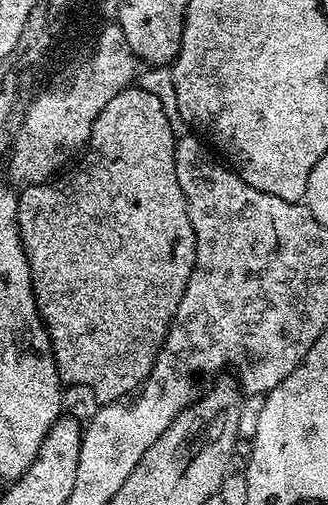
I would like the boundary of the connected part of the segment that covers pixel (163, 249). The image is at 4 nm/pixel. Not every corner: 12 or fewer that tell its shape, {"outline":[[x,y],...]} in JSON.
{"outline":[[158,96],[17,193],[66,386],[136,394],[195,267]]}

